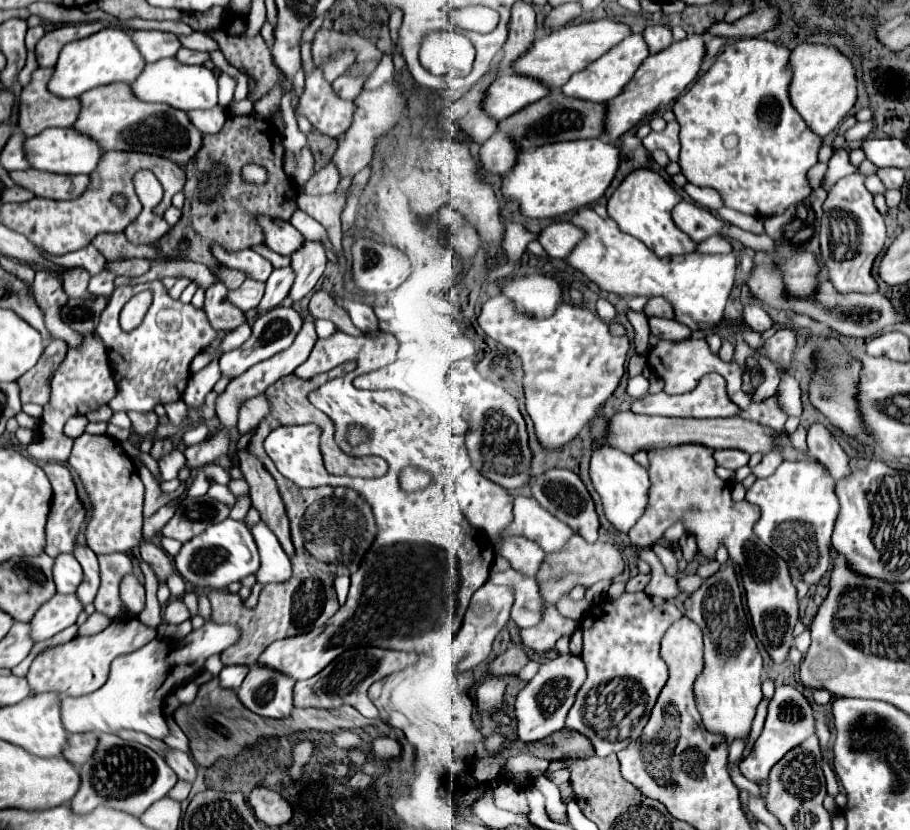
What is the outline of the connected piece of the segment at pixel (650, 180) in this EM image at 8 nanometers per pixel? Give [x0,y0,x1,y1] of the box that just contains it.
[607,169,697,257]

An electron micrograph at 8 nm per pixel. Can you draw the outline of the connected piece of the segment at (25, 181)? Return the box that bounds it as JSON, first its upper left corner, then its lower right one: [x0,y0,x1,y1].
[9,169,91,199]

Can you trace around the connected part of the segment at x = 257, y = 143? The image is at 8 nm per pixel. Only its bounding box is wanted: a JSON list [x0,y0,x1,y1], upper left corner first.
[159,115,299,267]

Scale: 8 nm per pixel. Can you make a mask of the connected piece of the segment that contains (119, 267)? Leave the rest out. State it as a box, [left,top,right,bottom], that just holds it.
[105,259,151,277]

